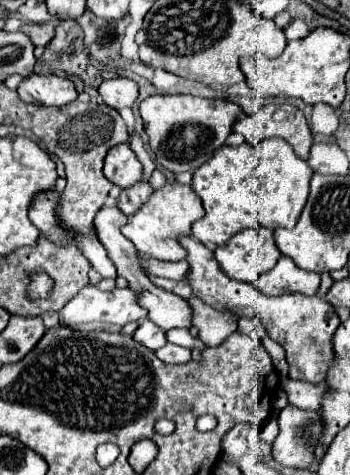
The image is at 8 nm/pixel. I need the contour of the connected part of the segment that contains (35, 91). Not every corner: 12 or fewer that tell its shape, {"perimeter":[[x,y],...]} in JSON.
{"perimeter":[[29,75],[17,93],[25,103],[63,107],[77,99],[71,79]]}

